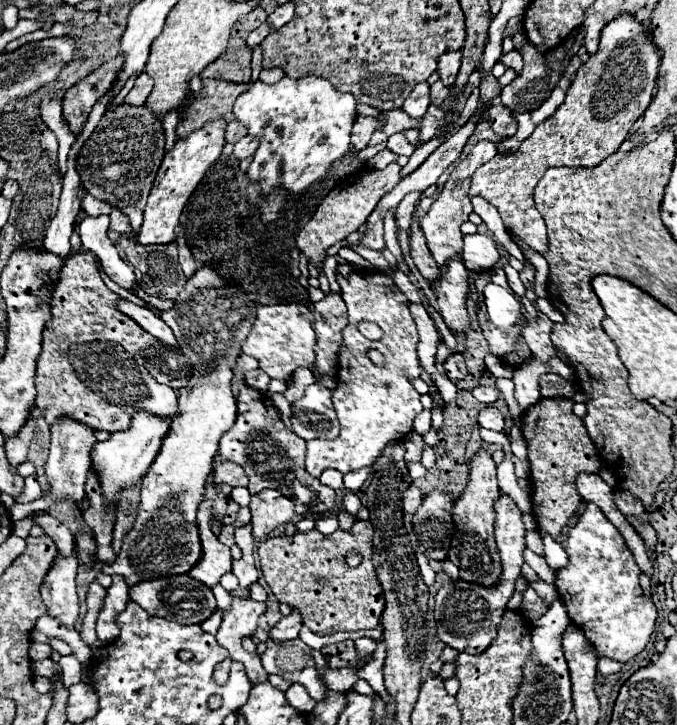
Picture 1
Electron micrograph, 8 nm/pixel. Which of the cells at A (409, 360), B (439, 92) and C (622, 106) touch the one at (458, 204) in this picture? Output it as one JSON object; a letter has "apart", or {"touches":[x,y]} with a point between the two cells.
{"A":"apart","B":"apart","C":{"touches":[475,171]}}

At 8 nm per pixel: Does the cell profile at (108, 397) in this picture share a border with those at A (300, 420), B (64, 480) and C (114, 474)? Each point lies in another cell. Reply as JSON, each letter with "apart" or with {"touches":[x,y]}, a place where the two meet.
{"A":"apart","B":{"touches":[73,419]},"C":{"touches":[138,411]}}

